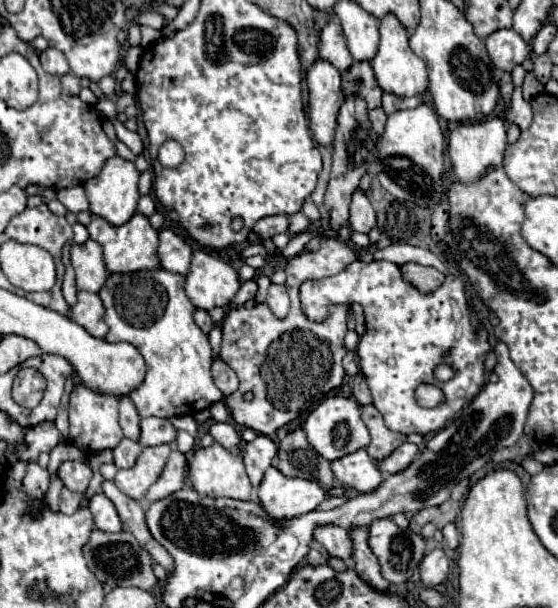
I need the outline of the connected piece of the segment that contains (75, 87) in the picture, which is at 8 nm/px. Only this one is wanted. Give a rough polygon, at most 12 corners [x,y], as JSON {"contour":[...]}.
{"contour":[[74,74],[62,76],[62,90],[78,96],[80,78]]}

